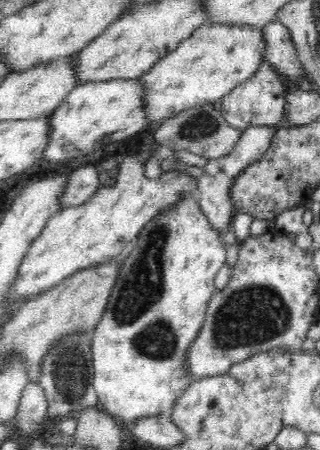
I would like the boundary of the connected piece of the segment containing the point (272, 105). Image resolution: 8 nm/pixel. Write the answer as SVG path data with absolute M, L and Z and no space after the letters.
M263 57L263 63L259 66L258 71L222 98L220 113L229 126L241 132L246 131L252 126L284 127L286 125L287 93L288 91L285 85L283 85L283 81L280 81L279 75L275 73L275 68L267 63L265 57Z

